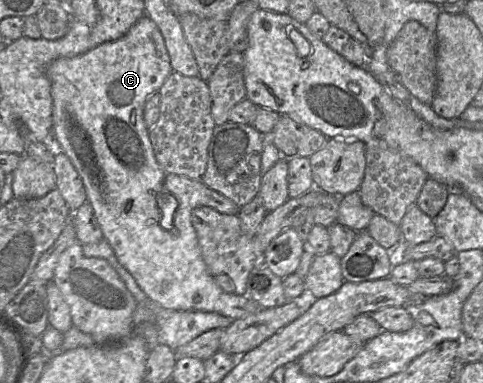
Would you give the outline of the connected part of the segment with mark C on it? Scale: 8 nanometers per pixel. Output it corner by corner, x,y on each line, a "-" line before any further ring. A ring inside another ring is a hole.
147,16
141,17
121,38
102,43
95,48
71,58
59,58
52,61
47,69
46,75
51,83
51,96
53,101
52,109
52,137
55,147
64,152
74,168
77,170
87,195
87,202
92,206
94,215
101,228
103,238
108,242
114,251
118,262
132,275
140,289
147,295
150,301
165,309
176,311
202,311
218,313
232,320
244,318
260,307
250,300
247,296
225,293
214,281
213,276
209,273
205,262
203,261
196,231
191,222
192,211
197,207
207,206
215,209
222,214
237,215
240,209
232,200
224,197
222,194
210,189
201,180
190,179
185,176
171,174
164,171
157,163
154,156
153,148
148,135
148,128
143,119
143,110
145,103
150,95
158,92
167,77
172,72
170,58
165,47
164,39
157,25
-
173,200
176,202
176,211
173,216
171,228
161,225
161,214
159,202
165,202
165,207
171,205

